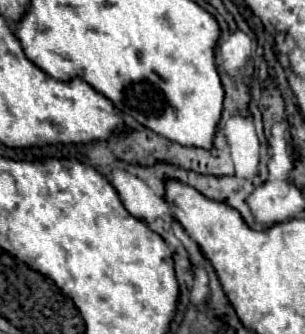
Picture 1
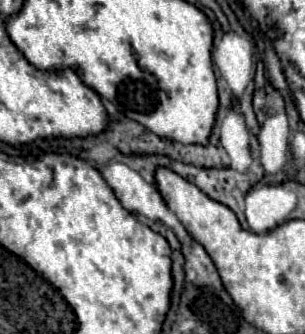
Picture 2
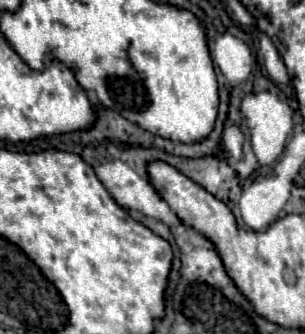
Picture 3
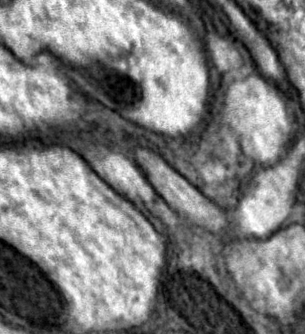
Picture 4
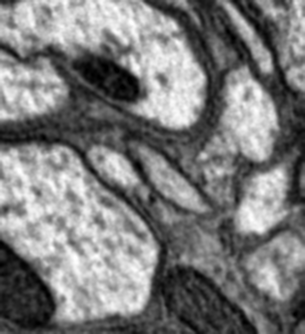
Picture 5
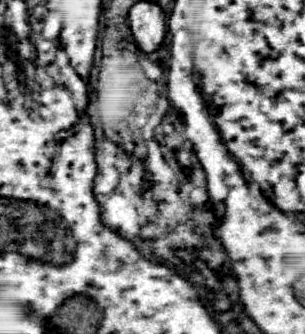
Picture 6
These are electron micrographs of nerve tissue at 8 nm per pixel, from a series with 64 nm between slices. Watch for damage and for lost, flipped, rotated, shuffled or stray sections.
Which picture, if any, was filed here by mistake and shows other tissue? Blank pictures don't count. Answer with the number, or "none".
6

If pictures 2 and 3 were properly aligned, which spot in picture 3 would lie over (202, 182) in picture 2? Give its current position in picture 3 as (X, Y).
(206, 182)

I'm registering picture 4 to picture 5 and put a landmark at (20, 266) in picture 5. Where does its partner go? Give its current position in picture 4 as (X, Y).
(26, 264)

